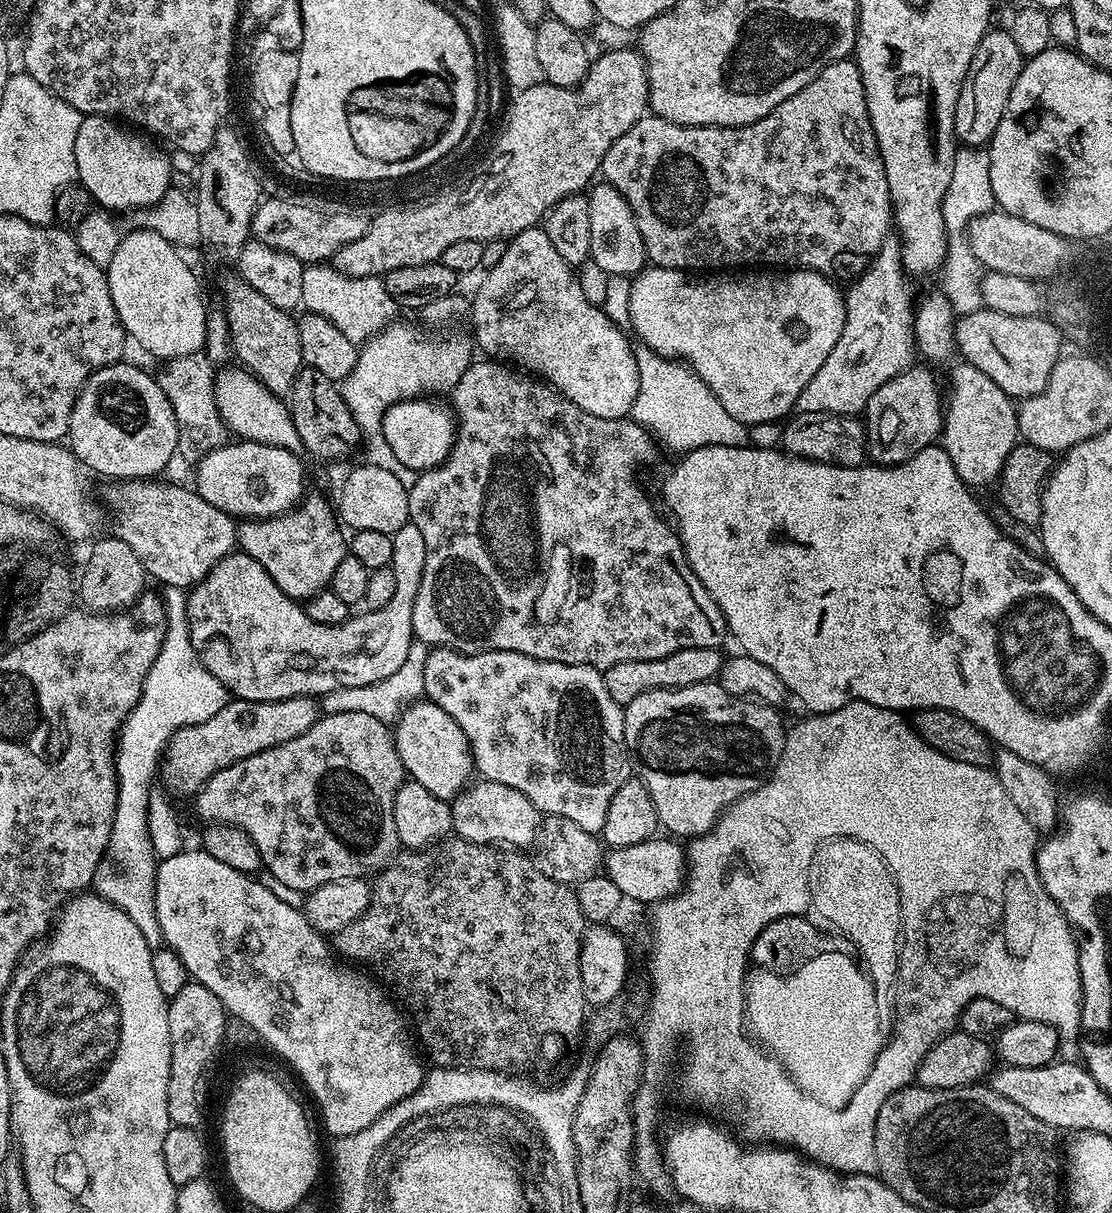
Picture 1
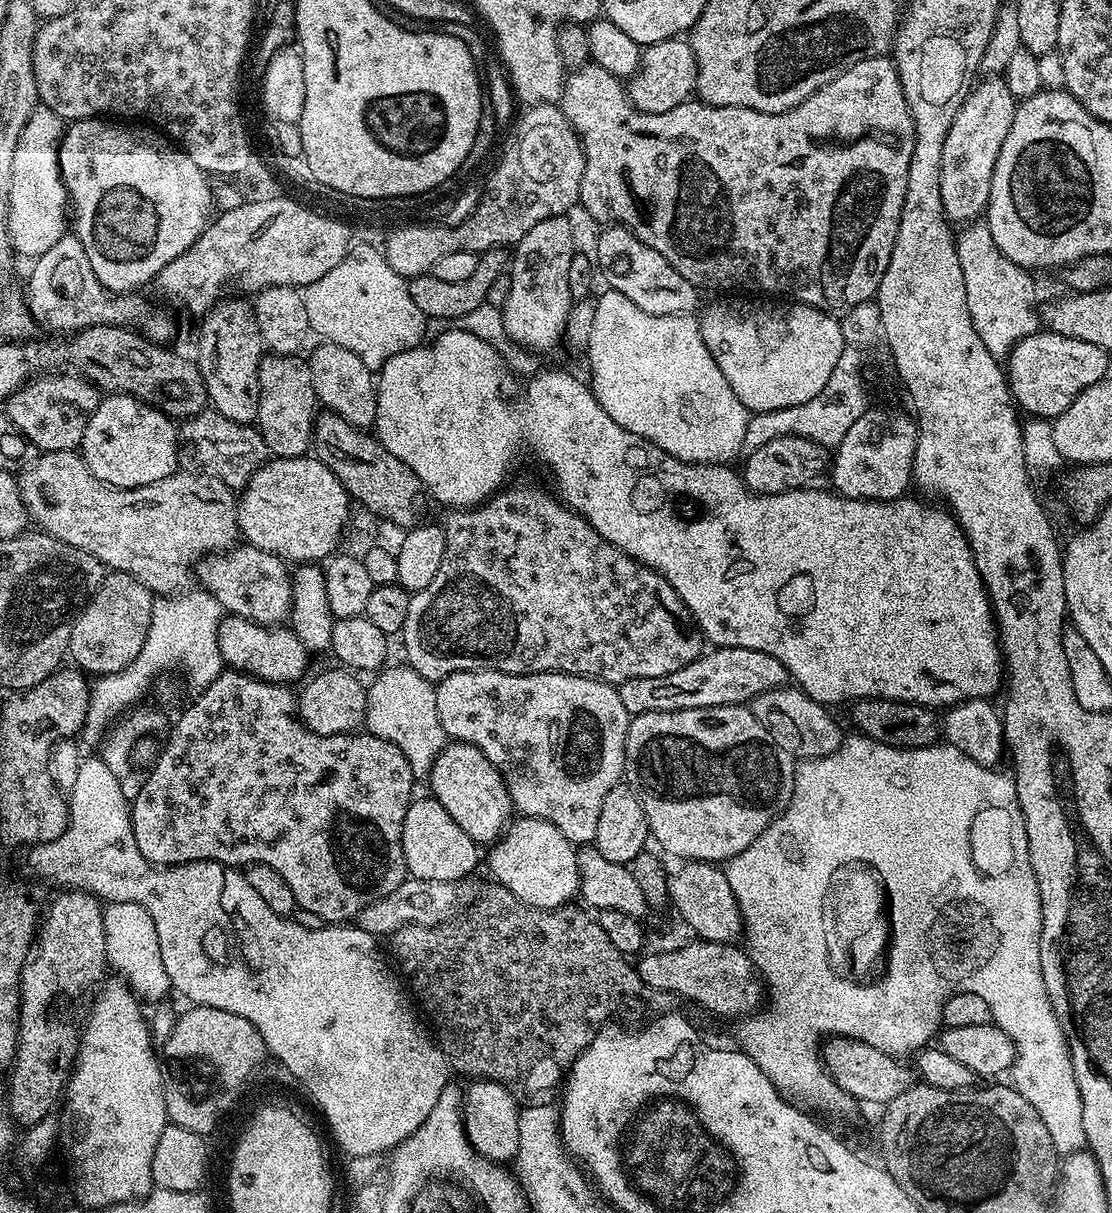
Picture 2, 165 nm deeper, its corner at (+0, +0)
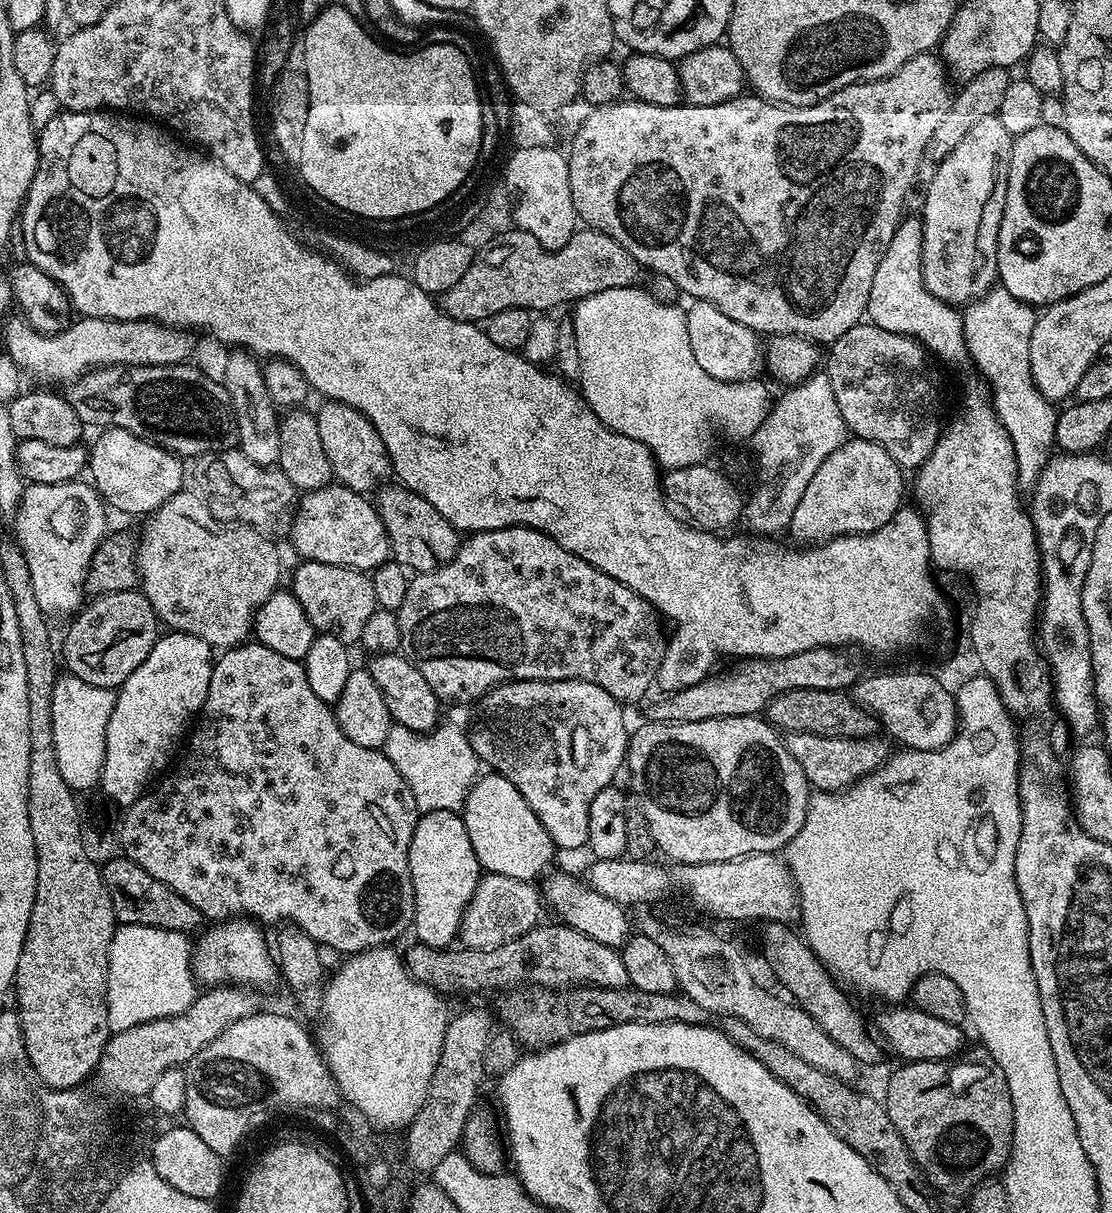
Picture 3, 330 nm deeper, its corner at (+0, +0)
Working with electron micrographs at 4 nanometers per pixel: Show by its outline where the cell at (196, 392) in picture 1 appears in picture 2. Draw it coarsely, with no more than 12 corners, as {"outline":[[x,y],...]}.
{"outline":[[205,410],[178,428],[186,472],[243,489],[270,453],[259,428]]}

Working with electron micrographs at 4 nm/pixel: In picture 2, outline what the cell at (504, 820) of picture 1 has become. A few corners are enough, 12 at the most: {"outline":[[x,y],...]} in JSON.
{"outline":[[517,815],[487,852],[493,881],[530,907],[580,891],[577,849]]}

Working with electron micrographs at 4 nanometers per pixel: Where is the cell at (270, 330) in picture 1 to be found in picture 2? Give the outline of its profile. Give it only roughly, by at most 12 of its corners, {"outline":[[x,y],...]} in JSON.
{"outline":[[265,355],[259,428],[273,457],[305,455],[318,415],[308,360]]}

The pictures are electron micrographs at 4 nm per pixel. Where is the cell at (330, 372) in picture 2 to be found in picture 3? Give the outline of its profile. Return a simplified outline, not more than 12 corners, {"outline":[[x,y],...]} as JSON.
{"outline":[[325,399],[314,415],[333,477],[375,493],[392,460],[370,418]]}

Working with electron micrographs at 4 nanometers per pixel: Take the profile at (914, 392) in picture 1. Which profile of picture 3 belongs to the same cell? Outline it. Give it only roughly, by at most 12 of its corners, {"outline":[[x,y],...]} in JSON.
{"outline":[[845,439],[818,466],[790,533],[816,546],[886,526],[905,469]]}

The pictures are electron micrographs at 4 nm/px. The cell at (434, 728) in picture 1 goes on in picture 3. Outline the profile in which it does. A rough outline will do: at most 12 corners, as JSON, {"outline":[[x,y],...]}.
{"outline":[[494,771],[462,809],[485,873],[539,881],[558,849]]}

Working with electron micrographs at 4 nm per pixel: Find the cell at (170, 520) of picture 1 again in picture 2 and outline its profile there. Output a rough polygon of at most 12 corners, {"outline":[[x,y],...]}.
{"outline":[[244,542],[204,556],[199,587],[225,613],[280,626],[290,568]]}

